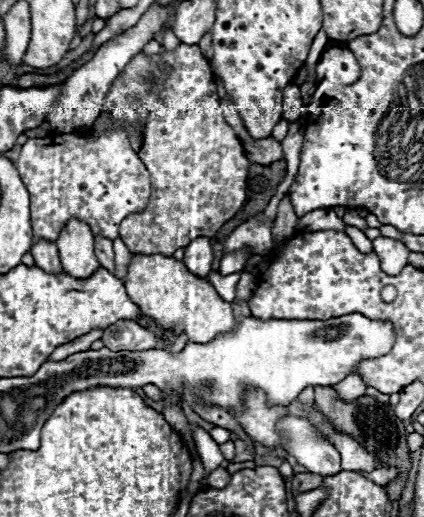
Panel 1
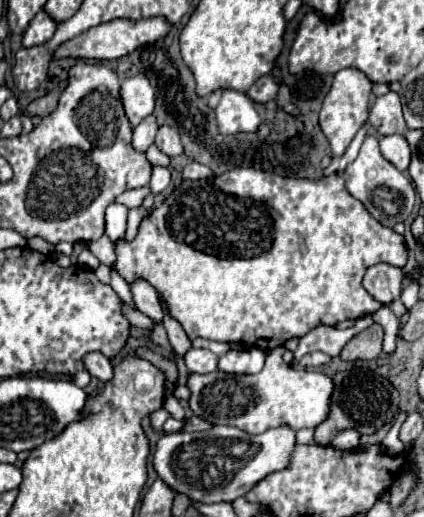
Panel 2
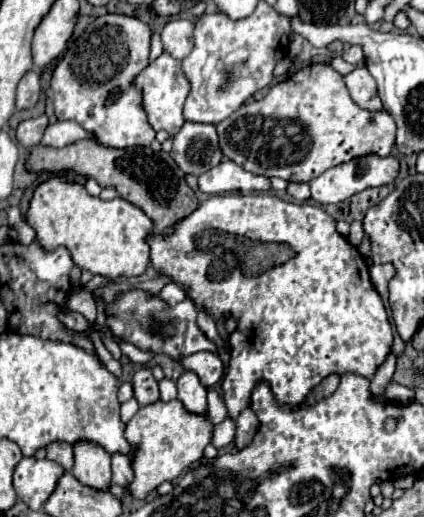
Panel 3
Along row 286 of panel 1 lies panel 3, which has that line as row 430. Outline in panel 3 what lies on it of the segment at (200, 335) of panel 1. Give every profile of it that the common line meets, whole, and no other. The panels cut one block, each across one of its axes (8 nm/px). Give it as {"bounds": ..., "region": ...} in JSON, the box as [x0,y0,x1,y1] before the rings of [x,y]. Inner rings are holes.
{"bounds":[126,400,214,498],"region":[[[156,400],[142,406],[136,416],[126,424],[126,438],[136,446],[136,456],[132,462],[134,482],[128,486],[130,494],[136,498],[146,498],[162,482],[178,478],[192,462],[202,458],[204,448],[210,444],[214,424],[208,414],[192,414],[180,404],[180,400]]]}

